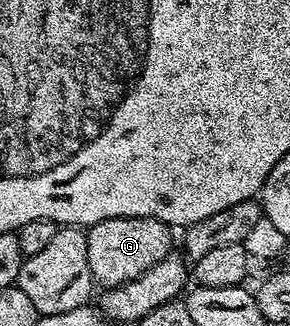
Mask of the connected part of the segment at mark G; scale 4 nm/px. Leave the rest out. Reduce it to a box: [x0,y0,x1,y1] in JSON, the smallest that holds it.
[86,217,176,288]

